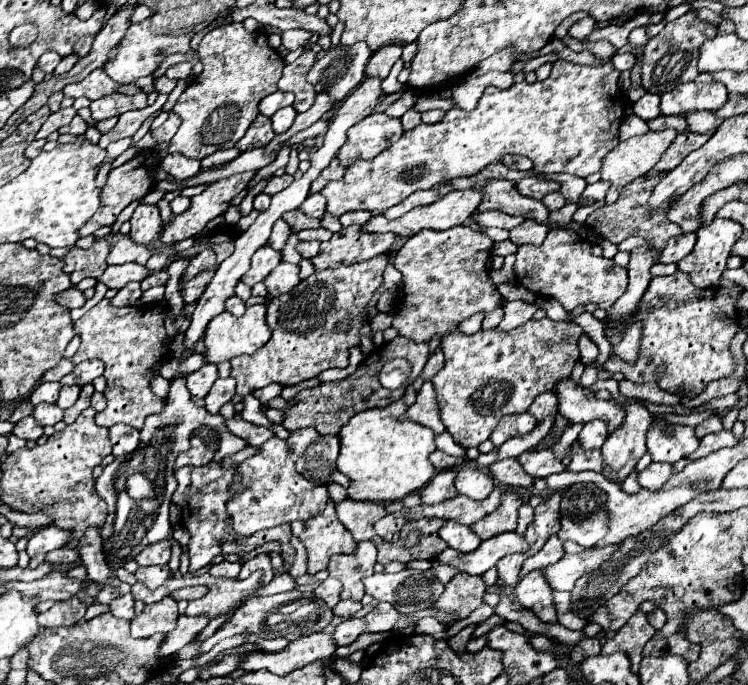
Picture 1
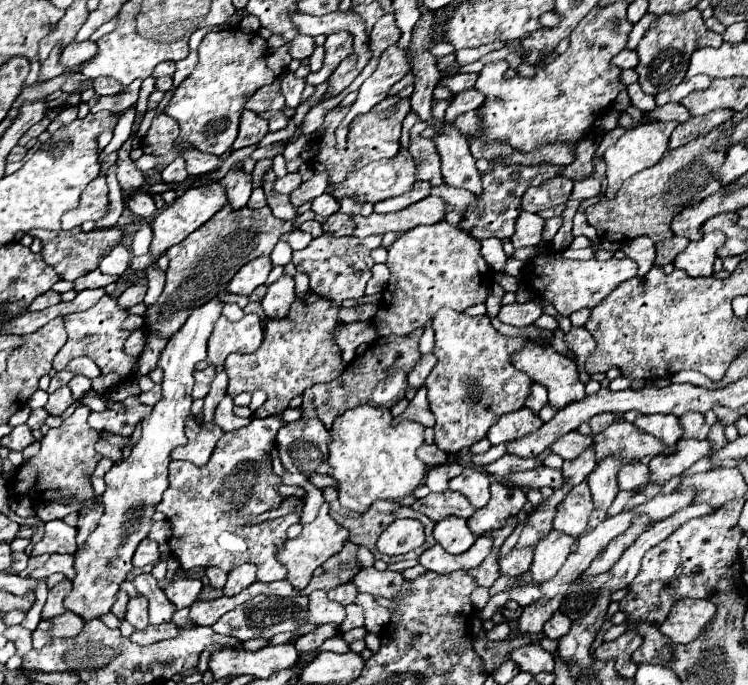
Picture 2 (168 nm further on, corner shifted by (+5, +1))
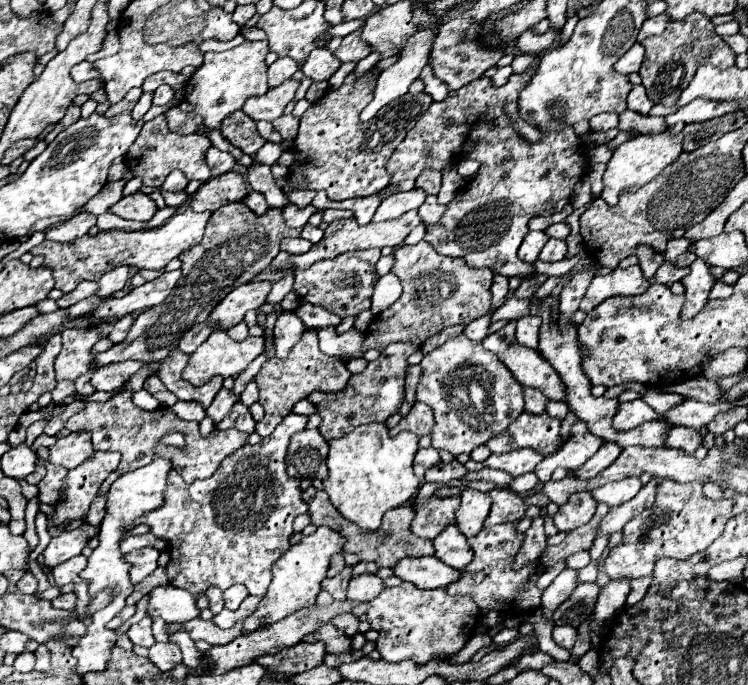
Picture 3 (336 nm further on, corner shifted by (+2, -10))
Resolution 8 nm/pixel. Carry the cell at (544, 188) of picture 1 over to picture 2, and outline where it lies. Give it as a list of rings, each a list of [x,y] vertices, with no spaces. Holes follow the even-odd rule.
[[[553,177],[549,181],[543,181],[537,187],[529,187],[521,199],[521,209],[537,213],[547,207],[555,207],[559,203],[567,203],[571,195],[573,183],[567,177]]]

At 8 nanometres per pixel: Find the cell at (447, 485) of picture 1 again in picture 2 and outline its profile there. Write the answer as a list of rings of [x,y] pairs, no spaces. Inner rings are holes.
[[[445,463],[439,467],[431,467],[427,477],[425,477],[425,485],[431,491],[447,491],[449,489],[449,481],[453,477],[457,477],[457,473],[461,473],[461,465],[459,463]]]

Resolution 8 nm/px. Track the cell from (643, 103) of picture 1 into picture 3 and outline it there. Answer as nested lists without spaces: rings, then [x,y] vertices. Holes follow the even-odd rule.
[[[638,84],[632,88],[632,92],[628,94],[628,108],[634,110],[634,112],[640,112],[640,114],[648,114],[650,108],[652,108],[652,100],[648,100],[646,92],[644,92],[644,86]]]

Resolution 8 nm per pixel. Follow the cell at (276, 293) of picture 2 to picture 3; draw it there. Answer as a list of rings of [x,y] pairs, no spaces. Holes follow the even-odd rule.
[[[284,312],[278,316],[274,326],[274,344],[276,344],[276,356],[286,358],[290,348],[302,338],[306,332],[302,320],[294,312]]]

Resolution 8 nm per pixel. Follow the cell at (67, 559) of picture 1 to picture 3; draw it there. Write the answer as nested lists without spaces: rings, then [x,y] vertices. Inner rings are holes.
[[[28,570],[28,572],[24,572],[24,576],[18,580],[16,588],[18,588],[22,594],[36,594],[38,582],[36,582],[36,578],[34,578],[34,576],[30,574],[30,570]]]

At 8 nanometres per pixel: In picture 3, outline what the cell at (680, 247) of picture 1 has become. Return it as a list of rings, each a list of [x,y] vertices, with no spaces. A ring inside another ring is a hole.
[[[664,262],[658,272],[654,274],[654,280],[664,286],[672,286],[674,282],[680,282],[684,276],[688,276],[688,268],[672,268],[672,264]]]

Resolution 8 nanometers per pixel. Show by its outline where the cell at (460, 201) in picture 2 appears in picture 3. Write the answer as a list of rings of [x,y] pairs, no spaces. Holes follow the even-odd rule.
[[[426,196],[424,204],[418,208],[418,216],[420,216],[420,220],[422,220],[426,226],[430,226],[430,224],[436,224],[436,222],[440,220],[444,208],[446,208],[446,206],[440,206],[440,204],[436,202],[436,196]]]

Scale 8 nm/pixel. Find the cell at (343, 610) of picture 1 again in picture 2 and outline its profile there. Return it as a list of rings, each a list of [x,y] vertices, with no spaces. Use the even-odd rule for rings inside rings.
[[[347,583],[347,585],[339,585],[335,589],[329,591],[329,597],[341,605],[351,605],[355,603],[355,597],[357,597],[357,587]]]

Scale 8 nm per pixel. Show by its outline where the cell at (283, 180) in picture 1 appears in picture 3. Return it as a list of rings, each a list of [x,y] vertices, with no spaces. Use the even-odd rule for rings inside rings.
[[[292,190],[290,192],[290,202],[296,204],[298,208],[304,208],[314,200],[314,196],[316,196],[314,190]]]

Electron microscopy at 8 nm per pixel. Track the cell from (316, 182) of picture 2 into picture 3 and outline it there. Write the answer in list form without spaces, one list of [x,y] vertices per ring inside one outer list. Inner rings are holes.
[[[286,204],[284,206],[284,220],[288,228],[302,228],[308,218],[316,212],[316,208],[310,204],[308,208],[296,208],[294,204]]]

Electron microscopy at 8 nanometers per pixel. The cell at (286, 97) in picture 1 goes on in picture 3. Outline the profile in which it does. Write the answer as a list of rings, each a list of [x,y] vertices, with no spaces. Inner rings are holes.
[[[286,80],[284,84],[270,88],[264,96],[256,96],[256,98],[248,98],[242,106],[242,110],[252,118],[252,120],[276,120],[282,116],[286,104],[294,98],[296,88],[300,86],[298,80]]]

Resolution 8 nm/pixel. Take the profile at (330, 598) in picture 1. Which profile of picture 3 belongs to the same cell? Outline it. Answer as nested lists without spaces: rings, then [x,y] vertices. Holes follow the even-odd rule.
[[[324,624],[320,626],[316,632],[308,634],[304,638],[306,642],[322,642],[326,646],[326,654],[344,654],[344,652],[352,652],[352,642],[348,636],[344,636],[344,632],[340,632],[338,628],[332,628],[332,624]]]

